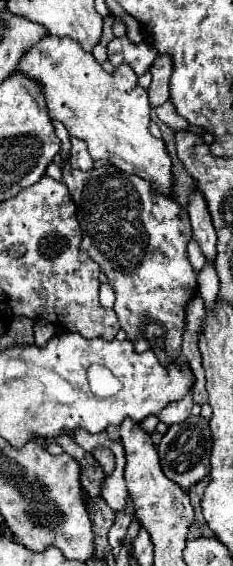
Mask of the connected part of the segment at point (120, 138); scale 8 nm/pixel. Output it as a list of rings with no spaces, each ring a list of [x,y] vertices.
[[[46,36],[46,40],[22,56],[18,68],[42,86],[50,118],[62,120],[70,136],[82,138],[88,144],[92,160],[104,160],[126,174],[142,176],[150,182],[154,194],[174,198],[172,160],[164,140],[156,140],[150,134],[148,94],[128,64],[118,66],[110,74],[102,70],[92,52],[82,50],[78,42]]]

